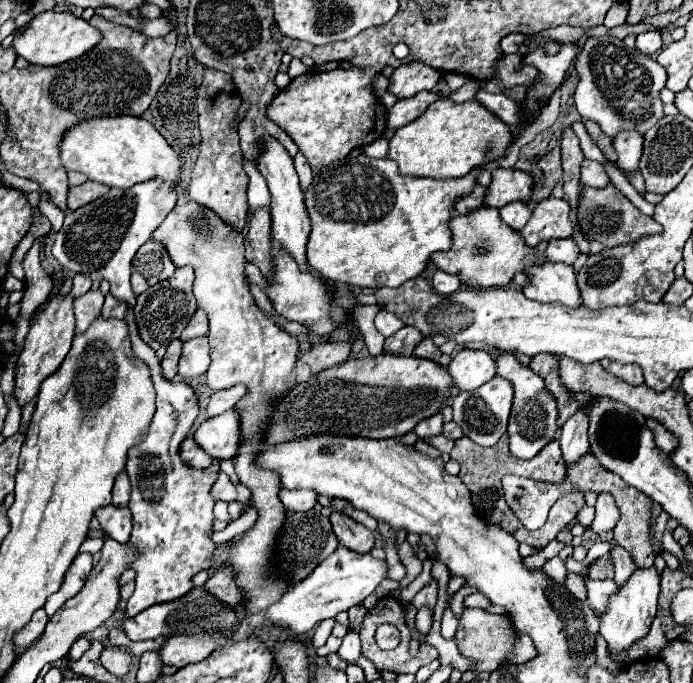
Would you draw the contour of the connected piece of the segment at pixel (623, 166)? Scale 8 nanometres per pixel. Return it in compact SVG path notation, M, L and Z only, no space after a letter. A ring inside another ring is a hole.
M621 132L615 140L613 146L619 154L617 158L617 168L625 174L635 174L639 172L637 164L641 160L641 152L643 152L643 138L637 132Z

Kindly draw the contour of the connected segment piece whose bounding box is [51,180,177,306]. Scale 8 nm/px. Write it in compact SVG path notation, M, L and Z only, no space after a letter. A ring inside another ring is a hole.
M141 182L127 190L111 188L105 196L69 212L65 216L63 228L55 236L55 244L51 248L53 258L71 272L79 274L99 274L111 284L111 294L117 300L135 304L135 294L131 290L131 260L139 246L143 246L155 228L165 220L171 208L177 202L177 192L161 182Z

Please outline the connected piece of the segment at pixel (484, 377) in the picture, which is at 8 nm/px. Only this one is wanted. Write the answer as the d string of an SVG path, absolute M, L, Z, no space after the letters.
M463 348L447 366L459 390L475 390L495 376L495 358L485 350Z

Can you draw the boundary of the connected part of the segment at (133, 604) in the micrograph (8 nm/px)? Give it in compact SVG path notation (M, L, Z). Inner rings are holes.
M133 312L127 314L125 322L129 324L133 352L139 360L149 364L157 392L157 412L149 426L149 434L141 444L131 448L127 456L127 474L133 486L129 500L129 510L133 514L133 532L129 544L133 544L139 550L139 558L131 564L131 568L137 570L135 592L125 608L127 618L133 618L153 604L185 596L193 588L191 578L197 572L209 568L211 564L209 558L217 548L217 544L213 544L209 538L211 522L215 518L213 516L215 500L209 496L209 488L217 480L217 474L207 476L203 474L203 470L191 470L179 460L177 456L179 444L185 440L189 428L193 426L199 414L197 396L189 384L167 382L161 376L161 366L159 360L155 358L155 352L141 338L137 338ZM177 424L179 436L173 436Z

